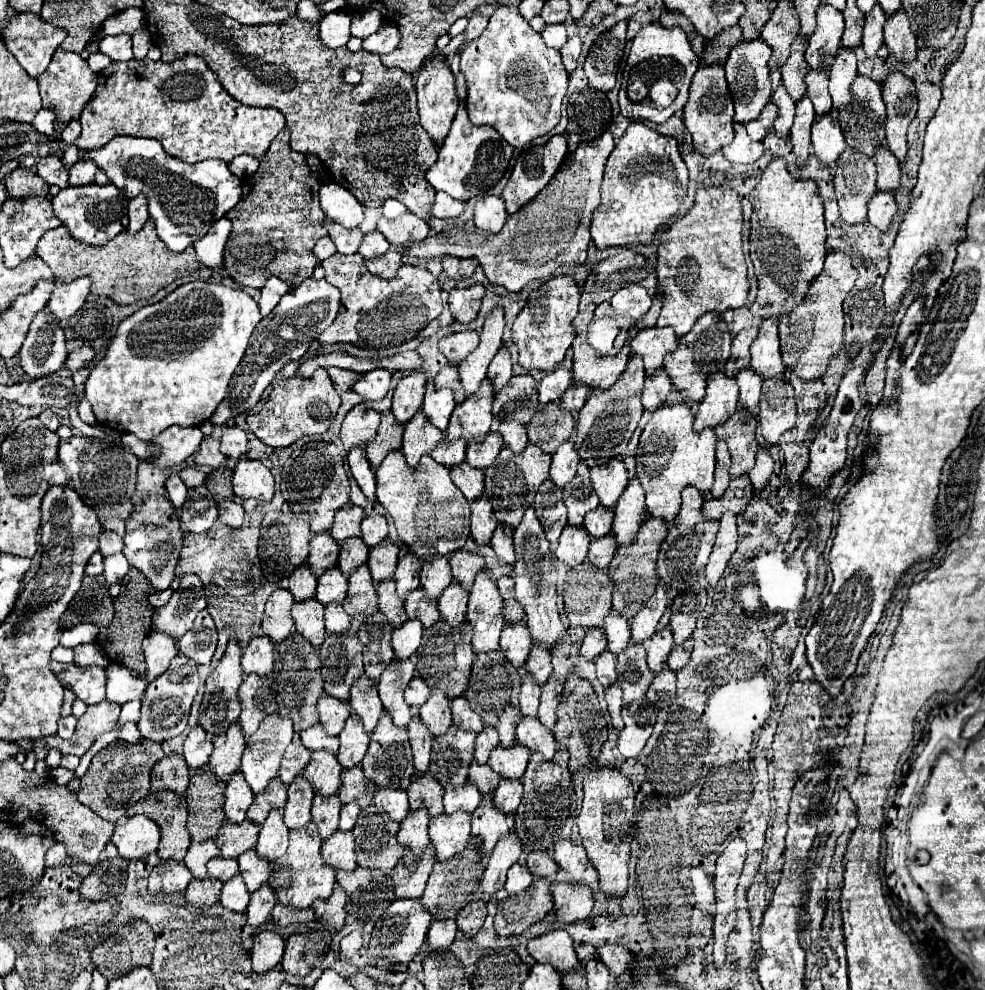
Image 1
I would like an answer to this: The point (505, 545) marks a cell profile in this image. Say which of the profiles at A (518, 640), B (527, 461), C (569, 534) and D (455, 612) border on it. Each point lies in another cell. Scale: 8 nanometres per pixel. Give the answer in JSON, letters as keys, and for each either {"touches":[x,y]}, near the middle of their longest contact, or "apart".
{"A":"apart","B":{"touches":[506,524]},"C":"apart","D":"apart"}

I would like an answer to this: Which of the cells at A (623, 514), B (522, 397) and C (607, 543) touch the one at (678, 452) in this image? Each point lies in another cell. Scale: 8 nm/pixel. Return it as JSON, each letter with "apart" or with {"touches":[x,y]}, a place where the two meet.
{"A":{"touches":[645,494]},"B":"apart","C":"apart"}

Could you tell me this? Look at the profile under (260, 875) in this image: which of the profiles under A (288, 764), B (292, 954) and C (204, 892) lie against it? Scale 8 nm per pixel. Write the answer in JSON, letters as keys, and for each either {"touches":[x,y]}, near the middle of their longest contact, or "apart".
{"A":"apart","B":"apart","C":"apart"}

